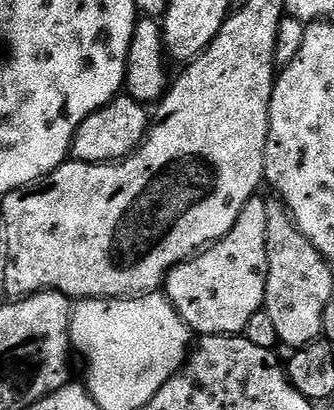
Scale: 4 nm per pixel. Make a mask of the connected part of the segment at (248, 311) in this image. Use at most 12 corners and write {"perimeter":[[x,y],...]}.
{"perimeter":[[267,206],[176,264],[163,295],[194,333],[236,336],[262,311]]}

